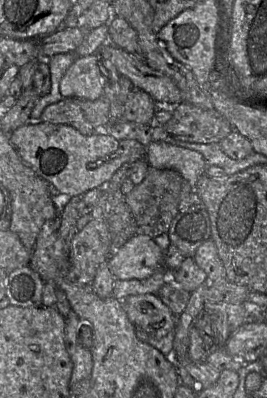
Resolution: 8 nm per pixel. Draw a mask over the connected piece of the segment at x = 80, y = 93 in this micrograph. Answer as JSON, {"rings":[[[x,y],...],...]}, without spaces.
{"rings":[[[96,53],[79,56],[60,81],[63,98],[97,100],[103,95],[103,76]]]}

